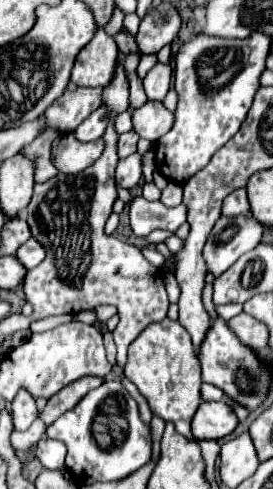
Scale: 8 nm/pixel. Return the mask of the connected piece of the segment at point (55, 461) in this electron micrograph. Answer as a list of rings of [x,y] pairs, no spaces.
[[[40,440],[38,444],[30,446],[30,454],[42,462],[44,468],[56,470],[64,466],[66,446],[58,440]]]

